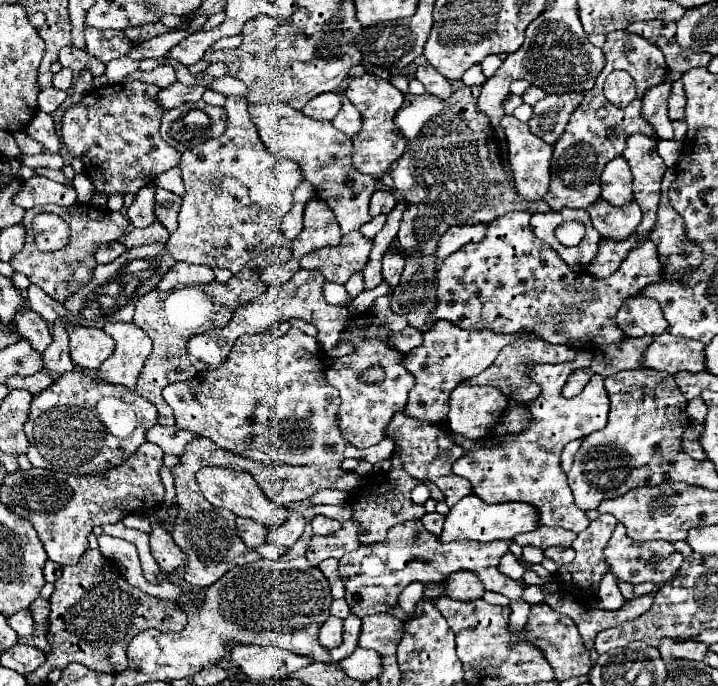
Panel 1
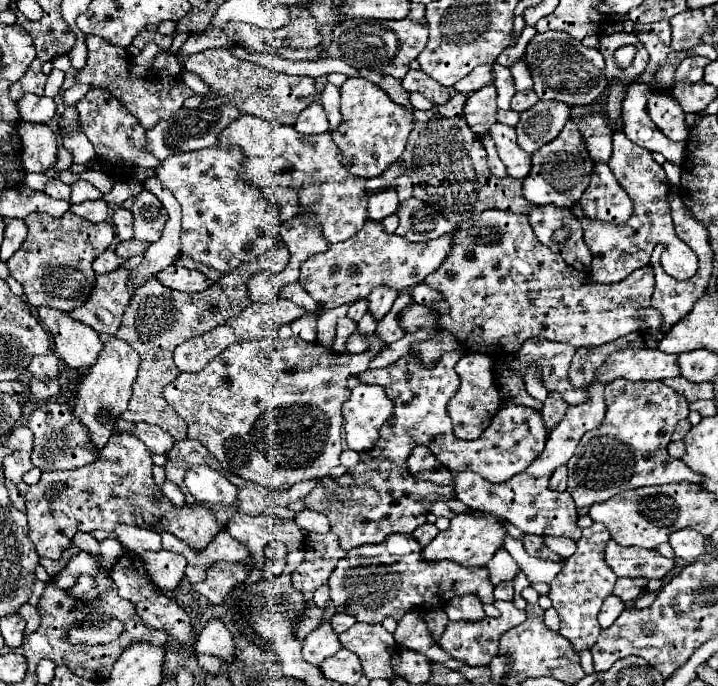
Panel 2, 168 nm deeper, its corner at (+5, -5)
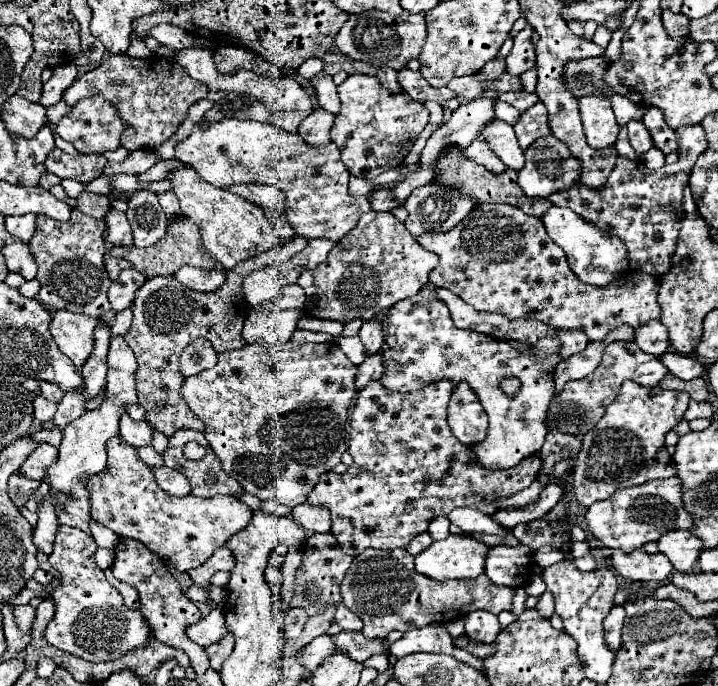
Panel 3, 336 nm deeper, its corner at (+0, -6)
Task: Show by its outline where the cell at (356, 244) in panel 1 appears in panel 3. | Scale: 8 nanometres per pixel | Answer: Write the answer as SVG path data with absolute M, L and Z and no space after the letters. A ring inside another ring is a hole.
M372 210L330 250L328 258L316 270L306 270L298 278L298 284L306 292L304 312L338 322L374 318L396 302L418 294L436 266L438 256L422 248L402 222L390 212Z

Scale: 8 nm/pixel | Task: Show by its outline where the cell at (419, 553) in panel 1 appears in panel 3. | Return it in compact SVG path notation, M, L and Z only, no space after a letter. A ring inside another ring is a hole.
M370 548L352 560L340 584L340 594L342 604L364 622L362 634L366 638L386 638L390 630L408 632L432 622L452 622L472 610L500 614L502 610L510 610L514 588L496 586L486 574L472 580L434 580L416 572L414 556L404 548Z

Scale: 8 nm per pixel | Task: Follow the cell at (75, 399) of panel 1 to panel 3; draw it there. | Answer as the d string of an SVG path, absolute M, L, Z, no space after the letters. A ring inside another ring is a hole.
M40 444L30 458L20 466L20 472L28 478L36 478L36 480L44 480L46 478L46 470L50 464L54 464L58 460L58 448L52 444Z

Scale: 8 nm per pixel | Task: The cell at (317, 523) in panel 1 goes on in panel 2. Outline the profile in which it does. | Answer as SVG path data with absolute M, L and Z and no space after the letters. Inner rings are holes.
M303 509L299 513L295 513L295 523L305 529L305 531L313 531L313 533L327 533L329 531L329 521L323 513L317 511L309 511Z

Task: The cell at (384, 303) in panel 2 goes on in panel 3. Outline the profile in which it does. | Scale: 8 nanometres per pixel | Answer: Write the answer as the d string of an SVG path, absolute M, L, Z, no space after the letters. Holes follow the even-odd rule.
M374 316L370 320L366 320L360 328L360 340L366 348L366 354L376 354L380 352L382 344L384 344L384 328L382 328L382 320L380 316Z

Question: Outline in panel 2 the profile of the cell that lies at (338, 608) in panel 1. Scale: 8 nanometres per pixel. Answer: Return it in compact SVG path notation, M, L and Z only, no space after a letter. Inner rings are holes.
M309 605L307 607L307 613L303 613L303 617L299 619L299 625L295 627L295 637L299 639L299 641L303 641L305 639L305 635L307 633L311 633L321 621L323 621L323 609L319 609L317 605Z

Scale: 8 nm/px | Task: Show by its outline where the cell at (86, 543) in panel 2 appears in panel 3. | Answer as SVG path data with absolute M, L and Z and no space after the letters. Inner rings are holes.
M98 548L94 552L94 560L98 564L100 570L108 570L112 566L112 560L114 560L114 550L108 550L108 548Z

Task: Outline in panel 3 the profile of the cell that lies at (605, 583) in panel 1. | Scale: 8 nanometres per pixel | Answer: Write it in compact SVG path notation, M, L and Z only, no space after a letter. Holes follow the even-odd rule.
M612 606L610 614L604 618L604 630L606 630L606 642L612 650L620 648L620 630L624 624L624 606Z

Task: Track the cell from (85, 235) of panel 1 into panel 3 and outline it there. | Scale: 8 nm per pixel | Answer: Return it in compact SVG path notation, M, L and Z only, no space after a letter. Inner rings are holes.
M72 210L68 222L56 222L54 218L36 216L36 232L28 242L30 254L38 264L36 280L42 284L38 300L50 310L70 310L88 316L98 316L110 310L108 286L110 278L104 270L106 254L106 222L88 218L78 210Z

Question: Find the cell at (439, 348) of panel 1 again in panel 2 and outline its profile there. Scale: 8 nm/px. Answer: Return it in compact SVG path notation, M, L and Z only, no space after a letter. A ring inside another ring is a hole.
M461 351L443 353L433 369L421 367L413 357L405 355L389 367L359 373L359 381L367 381L367 385L383 385L387 389L387 397L395 401L395 413L391 415L391 421L379 429L379 441L371 453L363 453L359 463L341 477L321 477L319 481L323 481L323 485L305 497L307 509L327 515L331 529L339 537L341 549L349 551L367 543L383 543L391 533L413 533L425 523L433 501L457 499L455 483L431 485L409 473L407 459L417 445L425 445L437 461L453 473L453 477L459 471L473 469L473 473L479 473L491 483L503 483L517 473L523 473L523 469L527 469L527 465L531 465L543 451L547 431L541 415L519 405L501 409L477 441L463 441L453 435L447 401L459 389L459 377L453 367L461 355Z

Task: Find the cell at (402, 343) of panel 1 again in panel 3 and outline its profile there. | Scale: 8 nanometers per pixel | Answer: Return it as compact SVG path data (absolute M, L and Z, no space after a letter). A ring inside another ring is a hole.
M294 340L284 342L284 344L246 344L240 350L226 350L226 352L218 352L218 362L216 366L190 376L184 380L180 394L184 398L184 402L188 404L188 408L204 422L206 430L204 436L210 444L210 448L214 450L214 454L218 456L218 460L222 462L222 468L228 472L230 478L238 480L246 492L258 496L260 500L278 500L280 504L286 504L290 508L302 504L308 496L308 492L314 488L314 484L318 482L318 476L332 470L336 464L340 464L340 458L346 450L346 420L348 420L348 408L352 406L352 398L358 392L356 390L356 372L358 366L354 366L348 356L334 344L298 344Z

